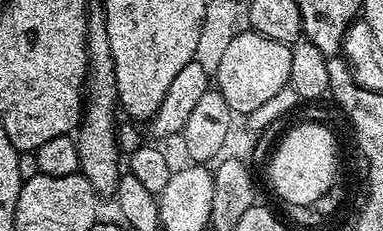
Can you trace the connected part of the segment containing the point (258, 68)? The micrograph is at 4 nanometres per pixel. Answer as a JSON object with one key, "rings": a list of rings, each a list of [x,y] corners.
{"rings":[[[251,30],[237,31],[222,62],[218,65],[214,77],[215,87],[226,98],[233,113],[247,114],[258,110],[269,98],[274,98],[278,90],[289,87],[291,47],[282,42],[270,42],[270,38],[262,38],[262,34]]]}

